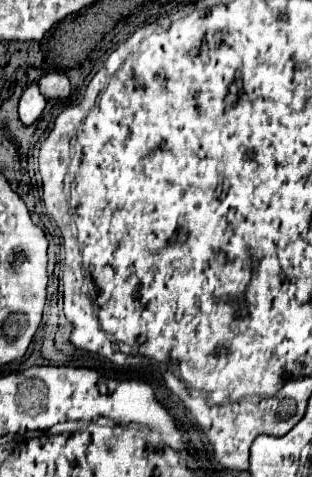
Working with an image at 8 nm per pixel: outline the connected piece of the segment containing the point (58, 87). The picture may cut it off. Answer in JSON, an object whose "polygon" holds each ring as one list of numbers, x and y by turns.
{"polygon":[[47,74,39,80,39,88,45,98,67,98,71,94,71,82,65,74]]}

